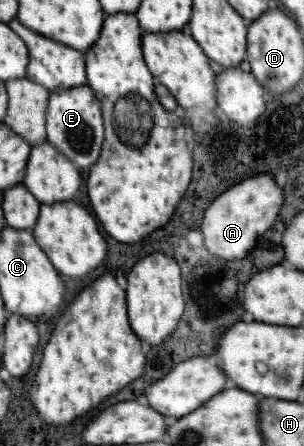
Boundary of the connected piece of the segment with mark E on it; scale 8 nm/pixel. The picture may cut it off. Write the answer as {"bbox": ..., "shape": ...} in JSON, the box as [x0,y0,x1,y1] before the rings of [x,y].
{"bbox":[45,84,103,166],"shape":[[[85,84],[68,89],[57,89],[48,93],[45,111],[45,140],[64,154],[75,166],[91,166],[97,160],[103,126],[101,126],[101,103]]]}

